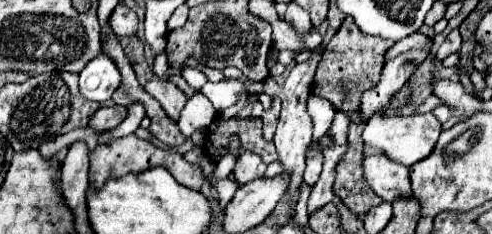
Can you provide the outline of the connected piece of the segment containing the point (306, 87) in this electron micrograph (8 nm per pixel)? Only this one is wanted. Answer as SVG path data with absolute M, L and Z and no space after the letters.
M313 55L311 61L305 61L305 63L299 63L291 69L287 81L283 85L276 85L273 77L269 77L264 81L264 93L279 97L282 102L281 119L279 119L279 125L277 125L277 131L275 131L275 147L277 147L277 153L279 153L279 161L285 165L283 171L291 173L291 185L289 185L289 191L295 191L301 181L303 181L303 171L305 171L305 151L307 151L307 145L312 140L313 124L312 119L307 113L307 97L311 93L311 83L313 83L313 75L315 75L315 69L317 69L317 63L319 63L321 55Z

